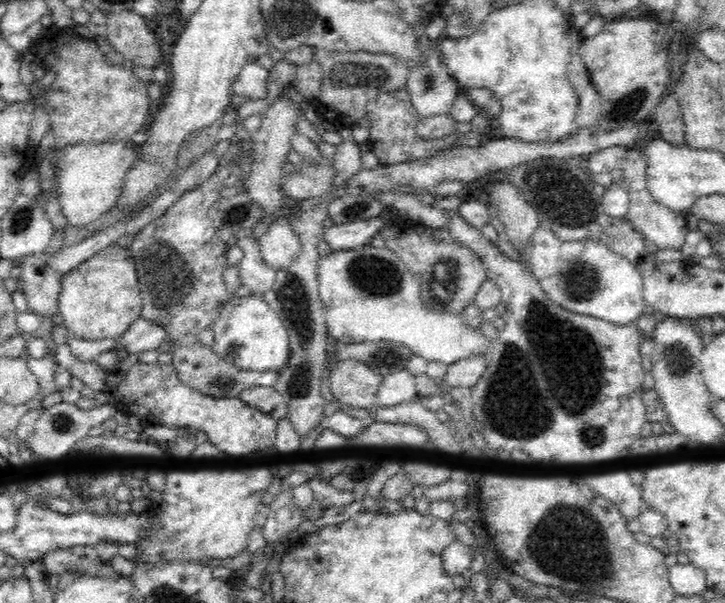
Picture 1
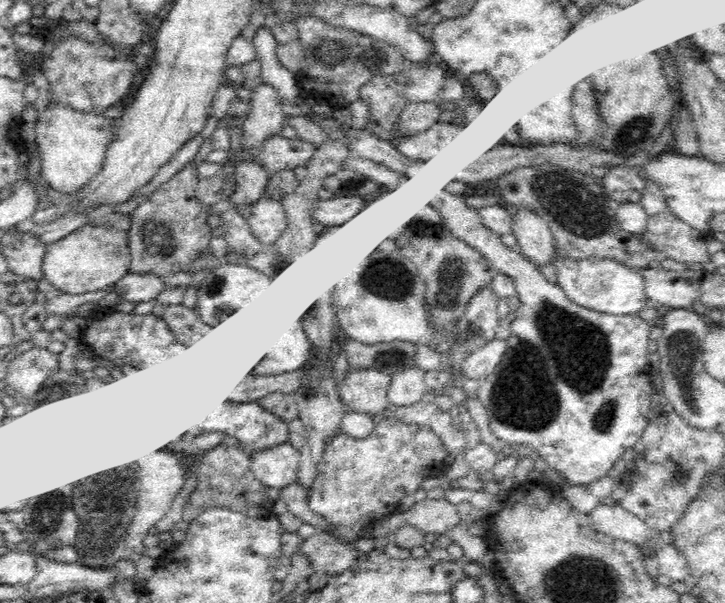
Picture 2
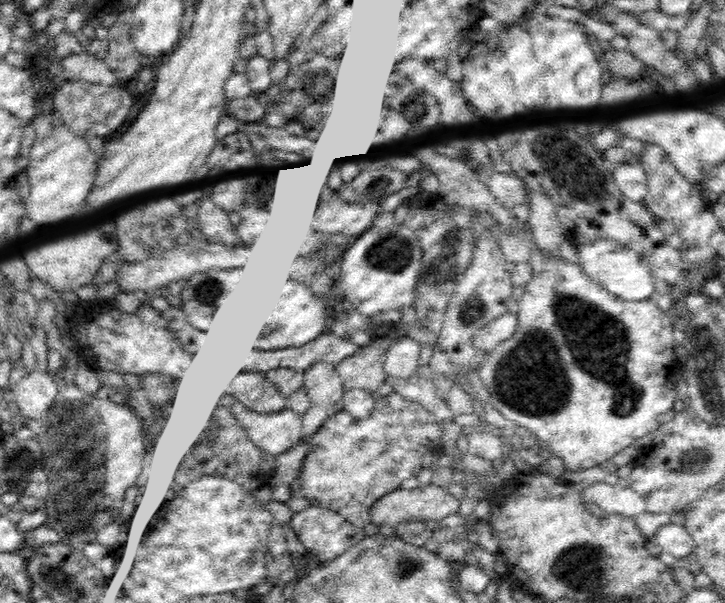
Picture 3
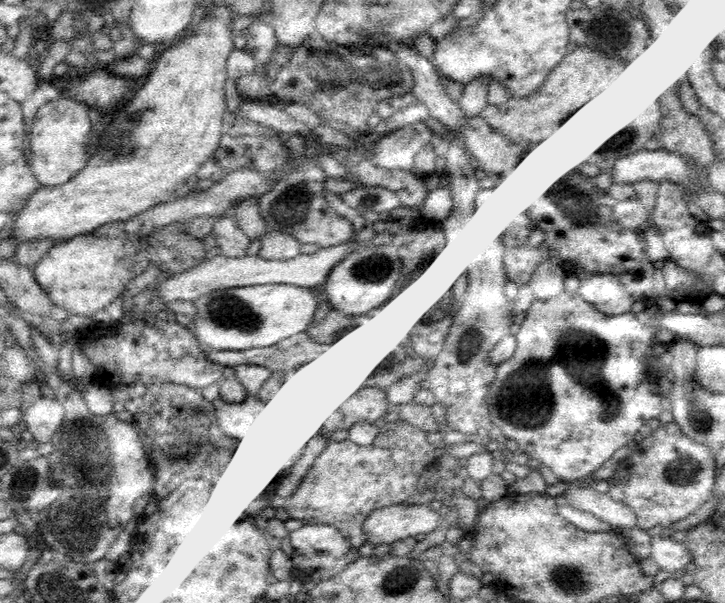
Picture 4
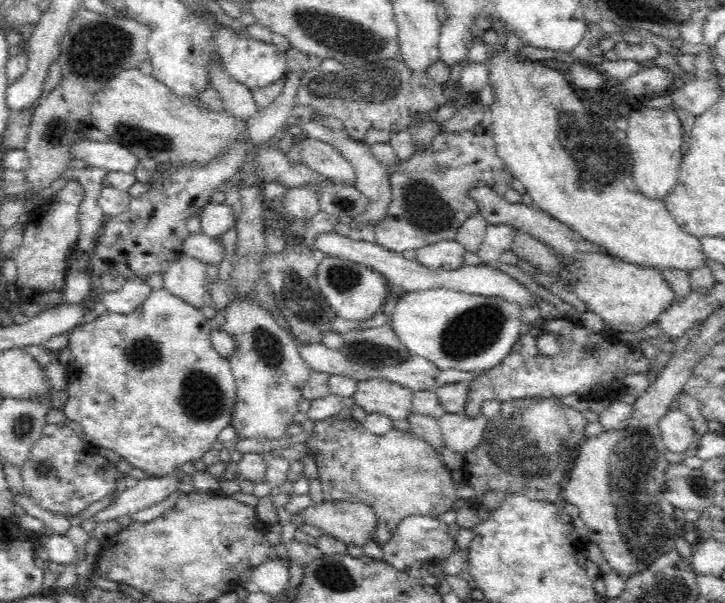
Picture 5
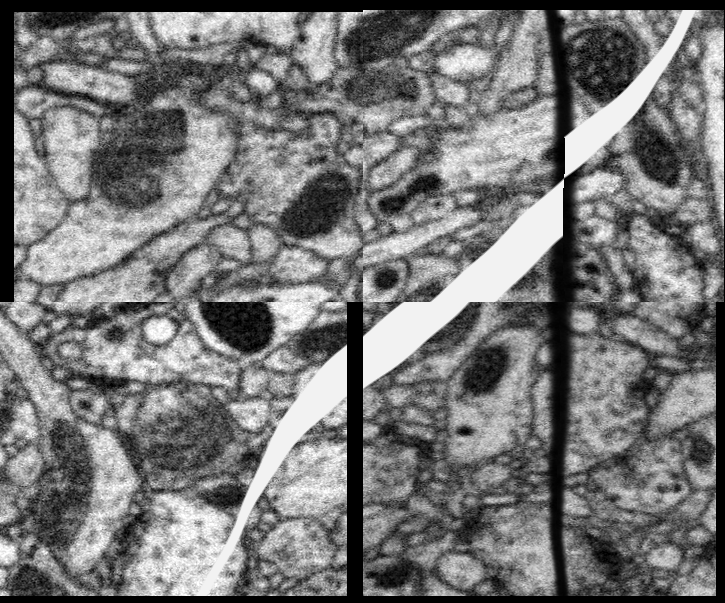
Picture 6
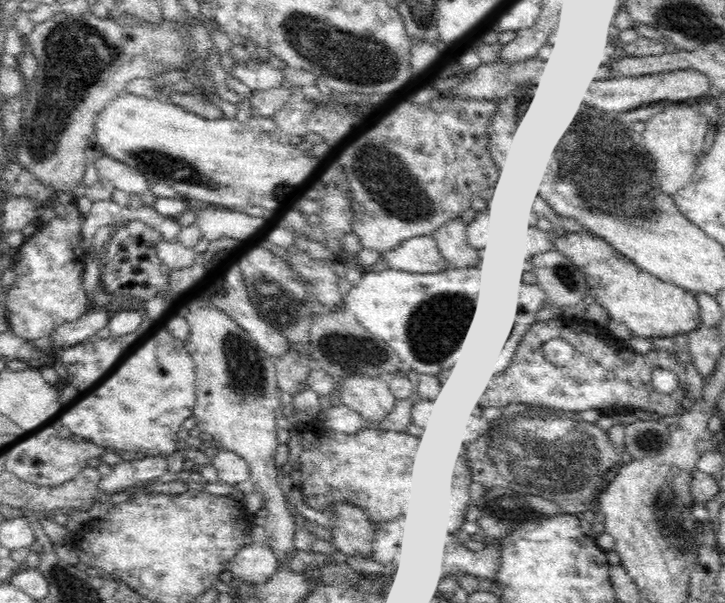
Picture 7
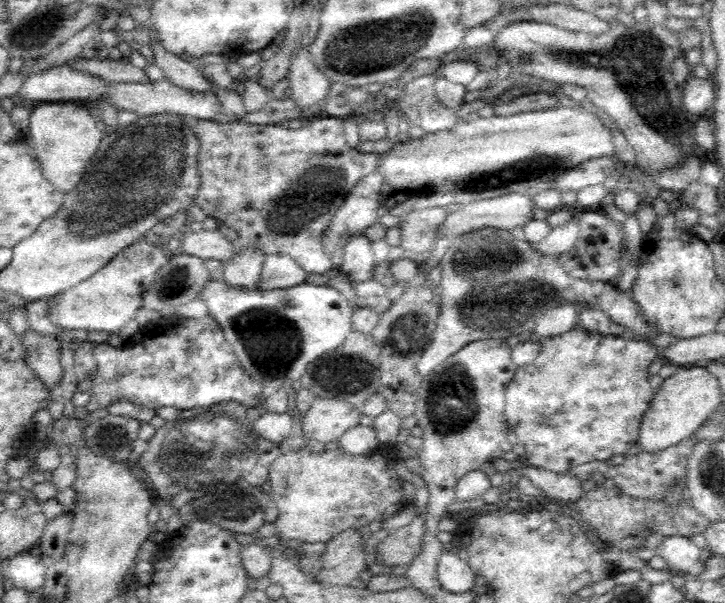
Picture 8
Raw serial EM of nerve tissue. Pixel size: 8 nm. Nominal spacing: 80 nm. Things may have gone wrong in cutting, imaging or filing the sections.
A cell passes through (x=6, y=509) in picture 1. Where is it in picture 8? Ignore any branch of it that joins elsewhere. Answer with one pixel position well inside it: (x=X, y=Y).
(x=27, y=572)

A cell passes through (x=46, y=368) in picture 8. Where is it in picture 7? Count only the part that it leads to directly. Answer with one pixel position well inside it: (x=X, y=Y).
(x=703, y=346)

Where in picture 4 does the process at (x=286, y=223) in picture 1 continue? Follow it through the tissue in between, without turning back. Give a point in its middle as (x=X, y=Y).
(x=275, y=245)

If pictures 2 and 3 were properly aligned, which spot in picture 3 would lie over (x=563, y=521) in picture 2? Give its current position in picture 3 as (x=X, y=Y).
(x=568, y=500)

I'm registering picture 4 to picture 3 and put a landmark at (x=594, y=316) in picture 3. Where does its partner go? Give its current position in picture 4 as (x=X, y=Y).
(x=579, y=329)

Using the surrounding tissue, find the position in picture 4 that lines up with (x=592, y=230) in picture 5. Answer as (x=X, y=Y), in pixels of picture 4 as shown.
(x=116, y=215)

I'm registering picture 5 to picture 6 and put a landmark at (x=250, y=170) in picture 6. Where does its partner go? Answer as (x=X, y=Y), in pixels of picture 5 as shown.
(x=486, y=169)

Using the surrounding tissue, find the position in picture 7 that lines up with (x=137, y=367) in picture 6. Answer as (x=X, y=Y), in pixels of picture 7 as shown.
(x=592, y=391)

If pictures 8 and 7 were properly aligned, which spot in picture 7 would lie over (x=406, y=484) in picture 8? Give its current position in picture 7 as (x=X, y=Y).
(x=296, y=470)

